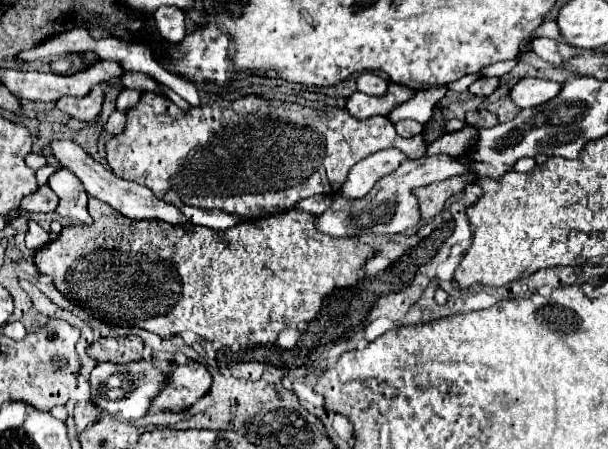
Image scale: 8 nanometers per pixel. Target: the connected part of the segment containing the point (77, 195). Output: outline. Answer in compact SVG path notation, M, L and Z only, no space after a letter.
M60 167L48 181L52 191L58 195L60 203L56 207L56 213L62 217L72 219L74 223L92 223L92 217L88 213L88 193L80 185L78 177L70 171Z

